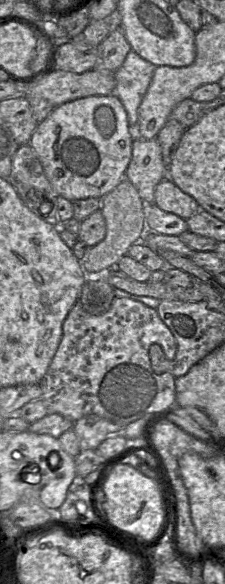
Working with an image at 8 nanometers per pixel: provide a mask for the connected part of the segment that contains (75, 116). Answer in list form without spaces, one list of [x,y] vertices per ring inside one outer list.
[[[114,95],[89,96],[55,107],[48,117],[38,124],[29,142],[54,192],[71,202],[86,198],[102,199],[111,192],[125,177],[132,158],[132,144],[127,112]]]

